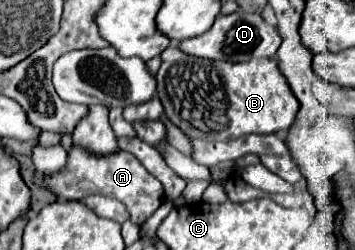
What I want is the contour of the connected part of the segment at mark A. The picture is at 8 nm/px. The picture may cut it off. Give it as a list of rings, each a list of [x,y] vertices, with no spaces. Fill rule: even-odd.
[[[72,146],[68,150],[68,162],[62,170],[46,176],[40,172],[34,172],[34,180],[36,186],[46,188],[48,192],[52,192],[58,200],[82,200],[90,194],[102,194],[108,198],[116,198],[122,204],[126,204],[128,212],[130,212],[130,220],[134,224],[144,224],[165,200],[164,188],[158,180],[154,178],[136,156],[132,156],[130,152],[124,150],[116,150],[108,156],[96,156],[94,152],[90,152],[84,146]]]

